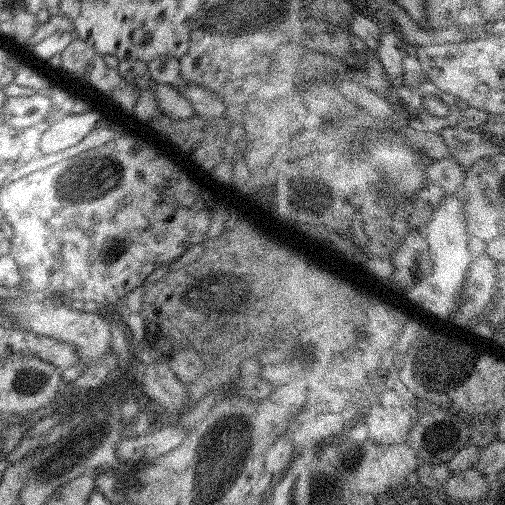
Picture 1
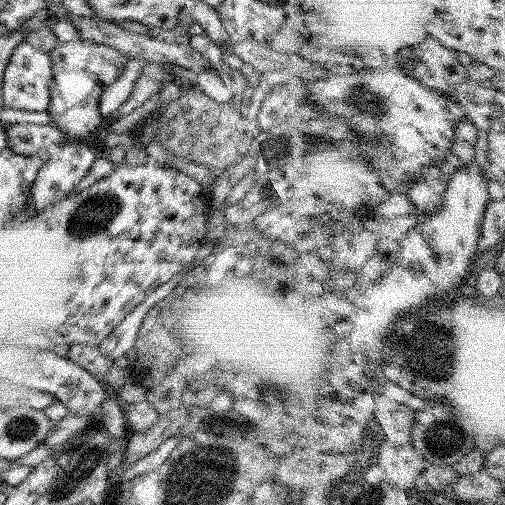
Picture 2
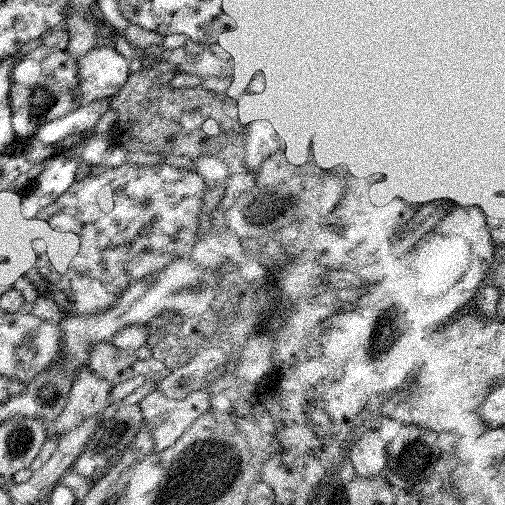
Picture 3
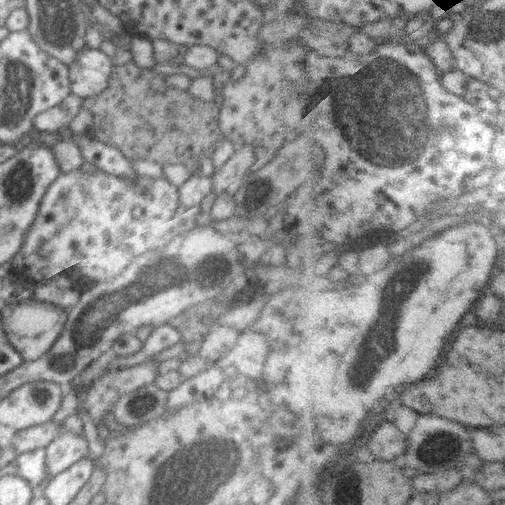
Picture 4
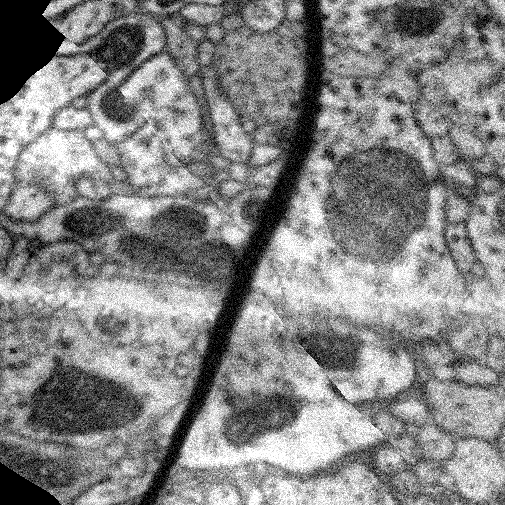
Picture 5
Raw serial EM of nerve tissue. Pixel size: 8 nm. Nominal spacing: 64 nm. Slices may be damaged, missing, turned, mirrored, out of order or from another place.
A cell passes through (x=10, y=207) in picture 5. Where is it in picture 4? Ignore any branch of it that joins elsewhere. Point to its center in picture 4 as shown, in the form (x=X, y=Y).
(x=33, y=326)

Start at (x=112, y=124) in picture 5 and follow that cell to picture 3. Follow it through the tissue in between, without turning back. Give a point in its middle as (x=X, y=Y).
(x=45, y=181)

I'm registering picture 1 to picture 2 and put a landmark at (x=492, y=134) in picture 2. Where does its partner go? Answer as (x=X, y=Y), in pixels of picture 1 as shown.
(x=472, y=180)

